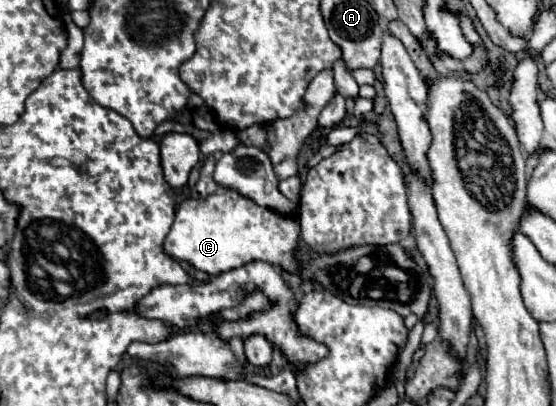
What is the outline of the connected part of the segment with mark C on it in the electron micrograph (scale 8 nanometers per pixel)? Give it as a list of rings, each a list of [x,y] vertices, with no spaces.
[[[225,191],[223,195],[215,193],[205,199],[185,199],[177,207],[175,223],[163,241],[163,251],[209,275],[219,275],[257,259],[297,275],[299,269],[293,255],[297,243],[299,221],[295,217],[283,217],[267,207],[259,207],[237,191]]]

